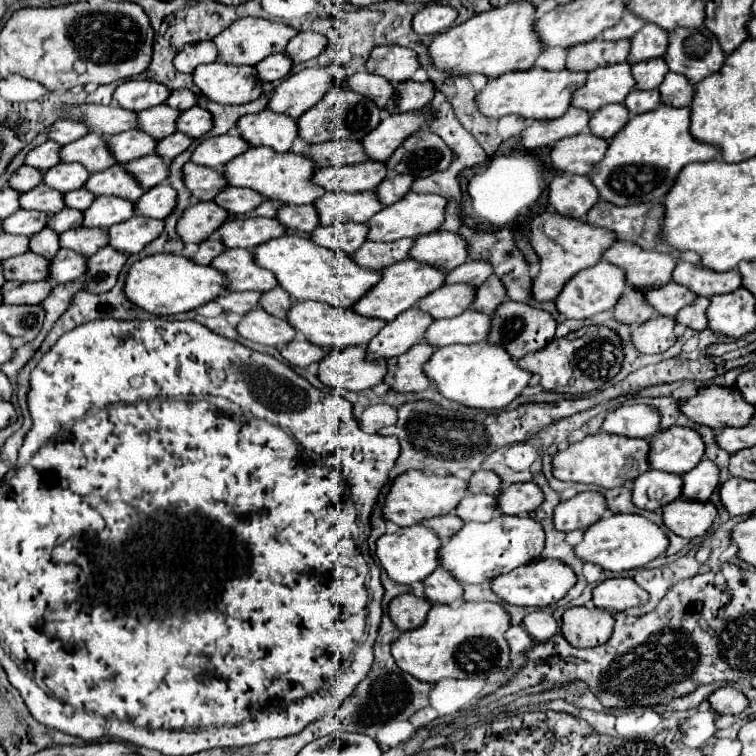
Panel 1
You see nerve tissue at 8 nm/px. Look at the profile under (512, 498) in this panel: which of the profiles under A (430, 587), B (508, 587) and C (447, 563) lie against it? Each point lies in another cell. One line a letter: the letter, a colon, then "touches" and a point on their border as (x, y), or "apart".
A: apart
B: apart
C: touches (512, 514)

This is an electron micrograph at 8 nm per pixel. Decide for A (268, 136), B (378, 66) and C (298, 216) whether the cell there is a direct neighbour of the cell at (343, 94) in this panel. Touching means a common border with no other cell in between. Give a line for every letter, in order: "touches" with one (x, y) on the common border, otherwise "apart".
A: touches (296, 128)
B: apart
C: apart

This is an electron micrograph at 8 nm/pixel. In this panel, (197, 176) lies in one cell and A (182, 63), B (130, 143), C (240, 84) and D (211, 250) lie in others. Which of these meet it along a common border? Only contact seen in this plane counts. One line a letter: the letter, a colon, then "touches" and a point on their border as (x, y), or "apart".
A: apart
B: apart
C: apart
D: apart

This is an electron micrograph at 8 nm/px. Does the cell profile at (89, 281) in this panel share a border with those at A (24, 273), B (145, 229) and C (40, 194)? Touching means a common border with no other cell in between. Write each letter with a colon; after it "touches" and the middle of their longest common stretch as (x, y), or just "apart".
A: apart
B: touches (118, 250)
C: apart

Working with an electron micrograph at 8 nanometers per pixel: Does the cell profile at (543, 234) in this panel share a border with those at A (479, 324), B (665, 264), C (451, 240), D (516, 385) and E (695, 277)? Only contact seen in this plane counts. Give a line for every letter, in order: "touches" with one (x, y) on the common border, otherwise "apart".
A: apart
B: touches (607, 249)
C: apart
D: apart
E: apart

